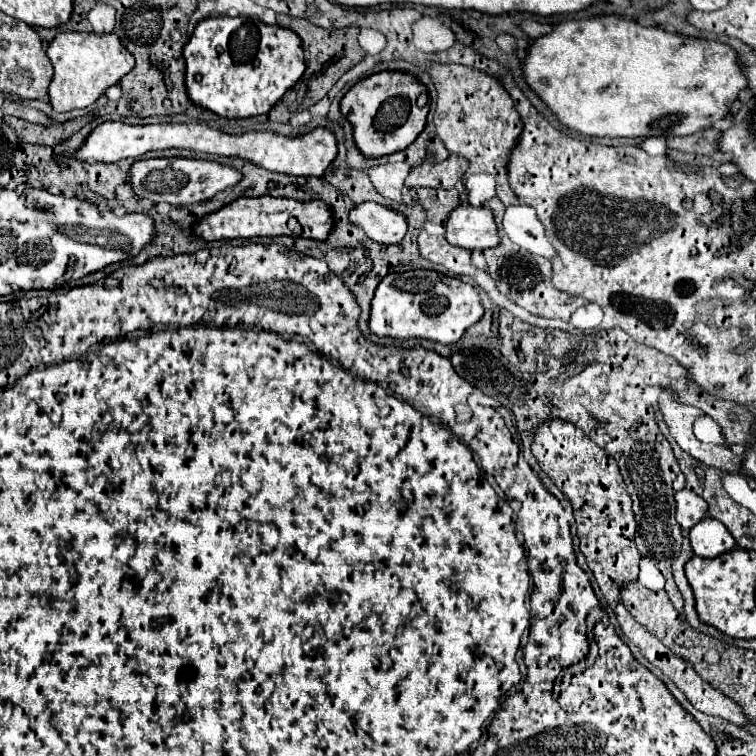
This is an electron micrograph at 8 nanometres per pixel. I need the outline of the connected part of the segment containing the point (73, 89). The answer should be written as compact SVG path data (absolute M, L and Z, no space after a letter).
M59 33L47 47L47 57L53 65L53 79L49 85L49 103L53 111L73 111L93 105L107 87L115 85L135 65L133 55L119 43L113 33Z

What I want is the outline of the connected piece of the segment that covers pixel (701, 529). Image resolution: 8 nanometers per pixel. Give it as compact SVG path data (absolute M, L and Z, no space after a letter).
M711 517L701 519L689 535L691 547L695 551L695 555L699 557L719 557L721 553L727 553L735 547L735 539L731 537L731 533L727 531L727 527Z

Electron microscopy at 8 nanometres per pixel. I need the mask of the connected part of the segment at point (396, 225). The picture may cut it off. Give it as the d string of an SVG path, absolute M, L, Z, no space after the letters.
M379 203L355 205L349 213L349 223L361 227L369 239L385 245L399 243L407 231L405 217Z

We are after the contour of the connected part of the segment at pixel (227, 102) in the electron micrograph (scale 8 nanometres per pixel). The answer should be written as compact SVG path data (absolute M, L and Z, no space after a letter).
M209 17L197 23L189 43L183 49L185 57L185 85L191 103L213 111L225 119L245 119L267 113L287 89L291 89L305 71L301 39L283 27L265 25L247 17Z

